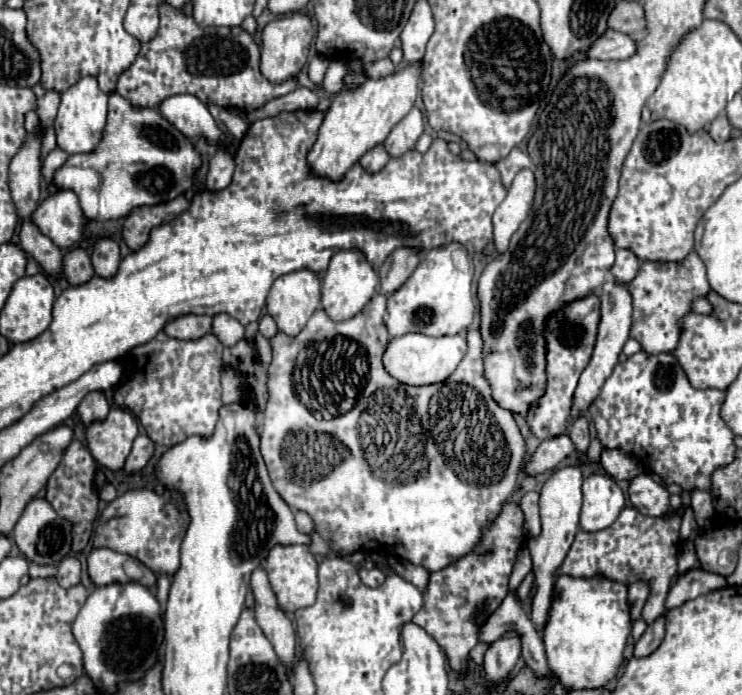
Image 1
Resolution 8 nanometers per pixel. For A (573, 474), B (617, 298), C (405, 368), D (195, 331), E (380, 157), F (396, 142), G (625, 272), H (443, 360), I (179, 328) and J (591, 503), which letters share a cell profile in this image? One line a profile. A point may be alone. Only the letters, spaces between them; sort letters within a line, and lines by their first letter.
A
B
C H
D I
E
F
G
J

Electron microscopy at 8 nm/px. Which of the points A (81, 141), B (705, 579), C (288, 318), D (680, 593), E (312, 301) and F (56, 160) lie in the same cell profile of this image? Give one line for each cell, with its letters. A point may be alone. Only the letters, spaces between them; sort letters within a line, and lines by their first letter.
A
B D
C E
F

